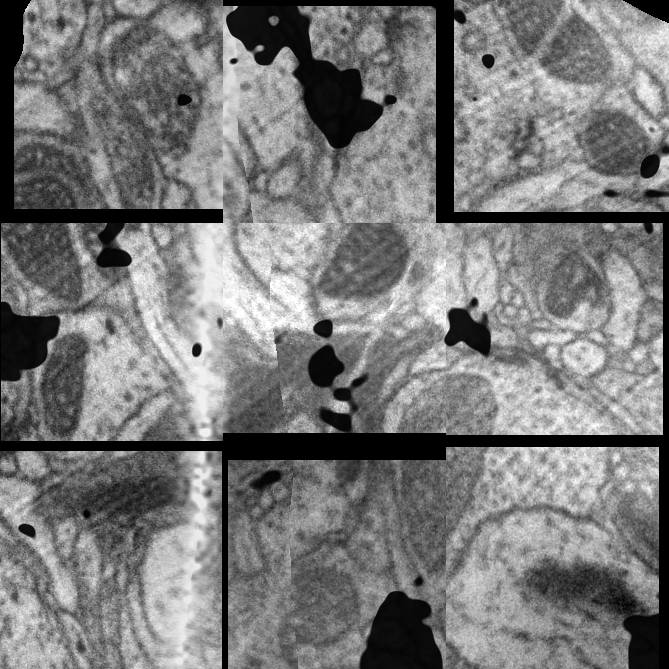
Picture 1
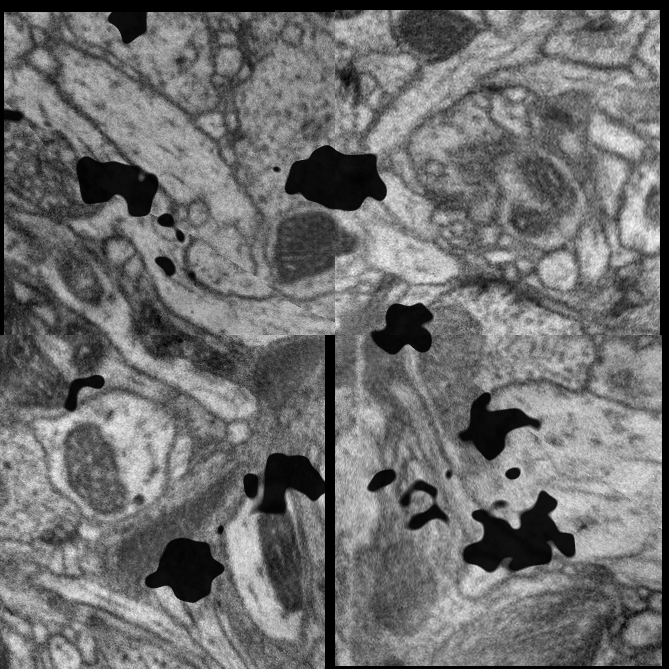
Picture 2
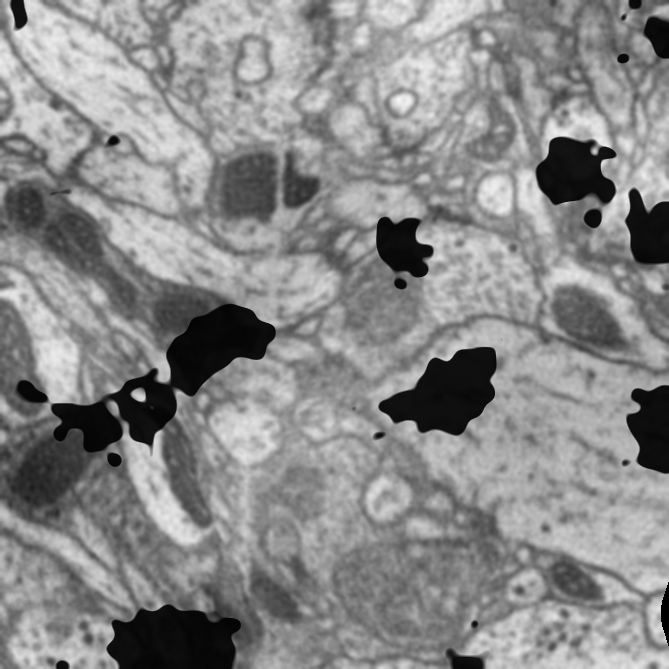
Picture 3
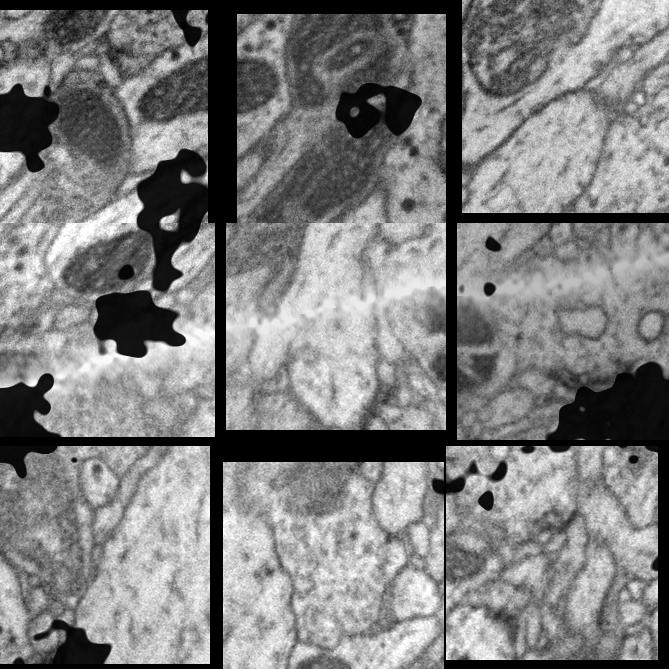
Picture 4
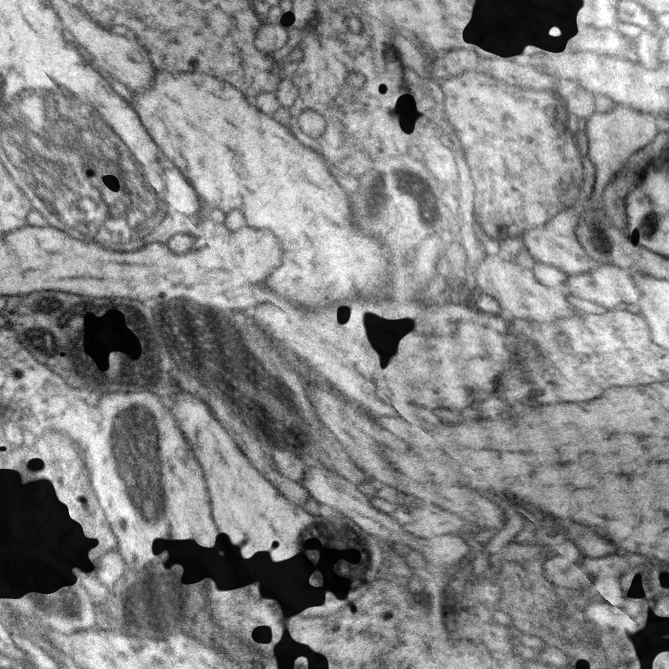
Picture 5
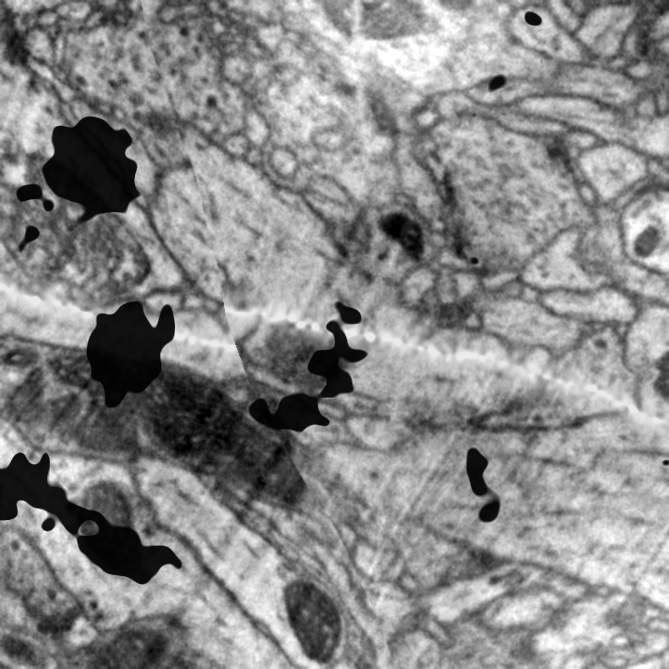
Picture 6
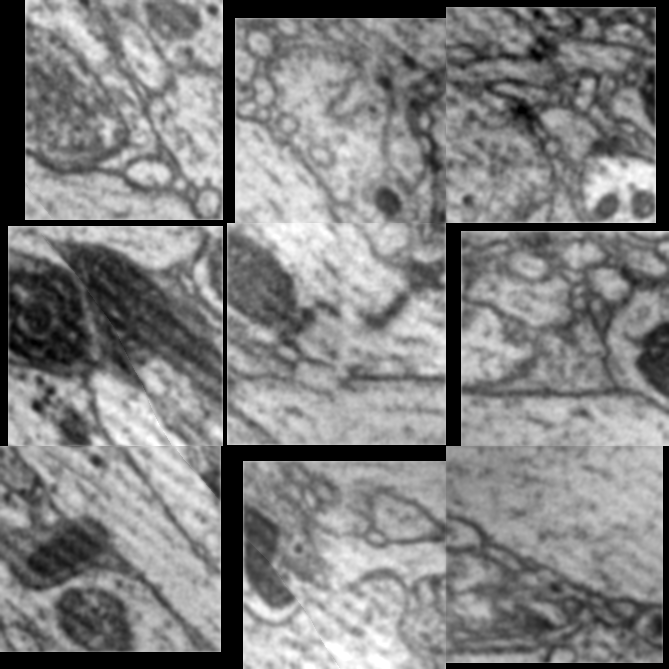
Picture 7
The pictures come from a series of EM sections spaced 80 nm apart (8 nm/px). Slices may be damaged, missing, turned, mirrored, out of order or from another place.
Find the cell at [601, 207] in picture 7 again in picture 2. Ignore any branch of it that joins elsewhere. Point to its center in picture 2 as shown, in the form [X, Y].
[652, 210]

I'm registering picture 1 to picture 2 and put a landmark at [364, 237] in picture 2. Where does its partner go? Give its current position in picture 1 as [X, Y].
[439, 278]

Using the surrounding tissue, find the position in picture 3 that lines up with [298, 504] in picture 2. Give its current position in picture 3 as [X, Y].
[188, 421]

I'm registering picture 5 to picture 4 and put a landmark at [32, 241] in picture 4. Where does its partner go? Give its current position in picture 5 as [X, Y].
[318, 635]

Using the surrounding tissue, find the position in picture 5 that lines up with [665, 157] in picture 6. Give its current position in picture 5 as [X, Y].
[668, 120]

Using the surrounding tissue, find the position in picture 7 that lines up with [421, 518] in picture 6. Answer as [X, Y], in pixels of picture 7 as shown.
[388, 478]

